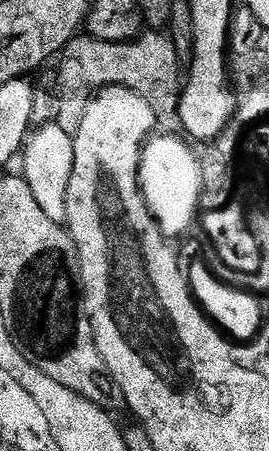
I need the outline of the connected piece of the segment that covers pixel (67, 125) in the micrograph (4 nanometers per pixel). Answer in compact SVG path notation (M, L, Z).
M145 31L136 41L120 41L119 43L97 41L88 35L78 35L60 54L60 61L62 102L55 123L63 131L77 133L79 123L83 119L90 101L102 89L110 89L113 85L130 89L135 95L145 99L151 107L151 111L155 111L158 126L162 130L173 131L180 126L181 116L177 112L181 106L183 64L177 58L171 37L164 32Z

